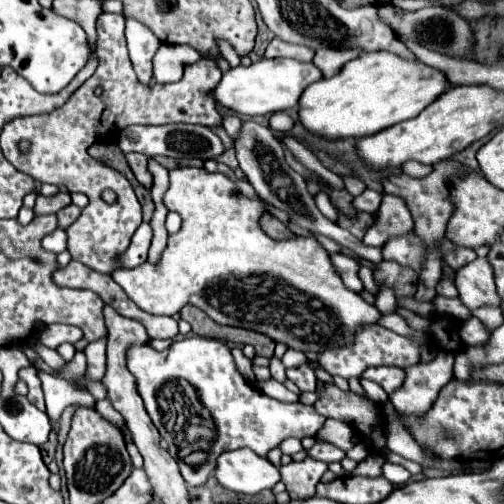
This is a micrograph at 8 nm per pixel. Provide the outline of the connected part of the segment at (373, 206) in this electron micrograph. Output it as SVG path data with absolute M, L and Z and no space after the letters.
M366 189L353 200L353 207L370 214L377 212L382 200L382 195L374 190Z

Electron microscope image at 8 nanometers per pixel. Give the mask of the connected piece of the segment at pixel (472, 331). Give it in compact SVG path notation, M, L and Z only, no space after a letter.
M471 316L469 320L465 320L461 324L461 336L463 336L463 342L467 346L475 346L481 342L487 342L491 336L491 330L487 330L479 318Z

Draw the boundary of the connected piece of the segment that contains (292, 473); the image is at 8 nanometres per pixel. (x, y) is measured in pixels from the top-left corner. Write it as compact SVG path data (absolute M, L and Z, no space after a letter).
M305 458L301 462L289 462L281 466L281 482L287 488L291 500L303 500L315 496L315 486L327 472L327 464Z

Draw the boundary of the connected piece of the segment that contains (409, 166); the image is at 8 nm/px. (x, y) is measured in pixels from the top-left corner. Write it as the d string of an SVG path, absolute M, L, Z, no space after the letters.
M405 162L401 166L401 172L409 174L409 176L425 176L431 172L431 166L425 166L425 164L419 164L419 162Z

